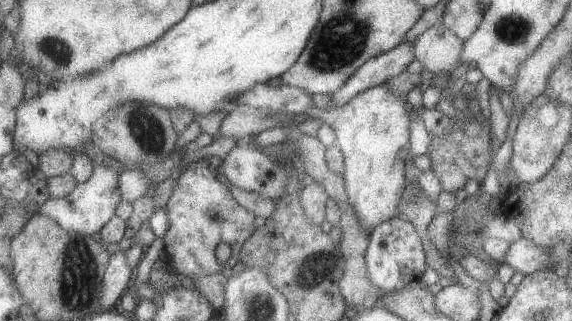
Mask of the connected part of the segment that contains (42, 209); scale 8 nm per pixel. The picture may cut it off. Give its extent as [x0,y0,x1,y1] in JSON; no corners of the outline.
[35,164,120,235]

